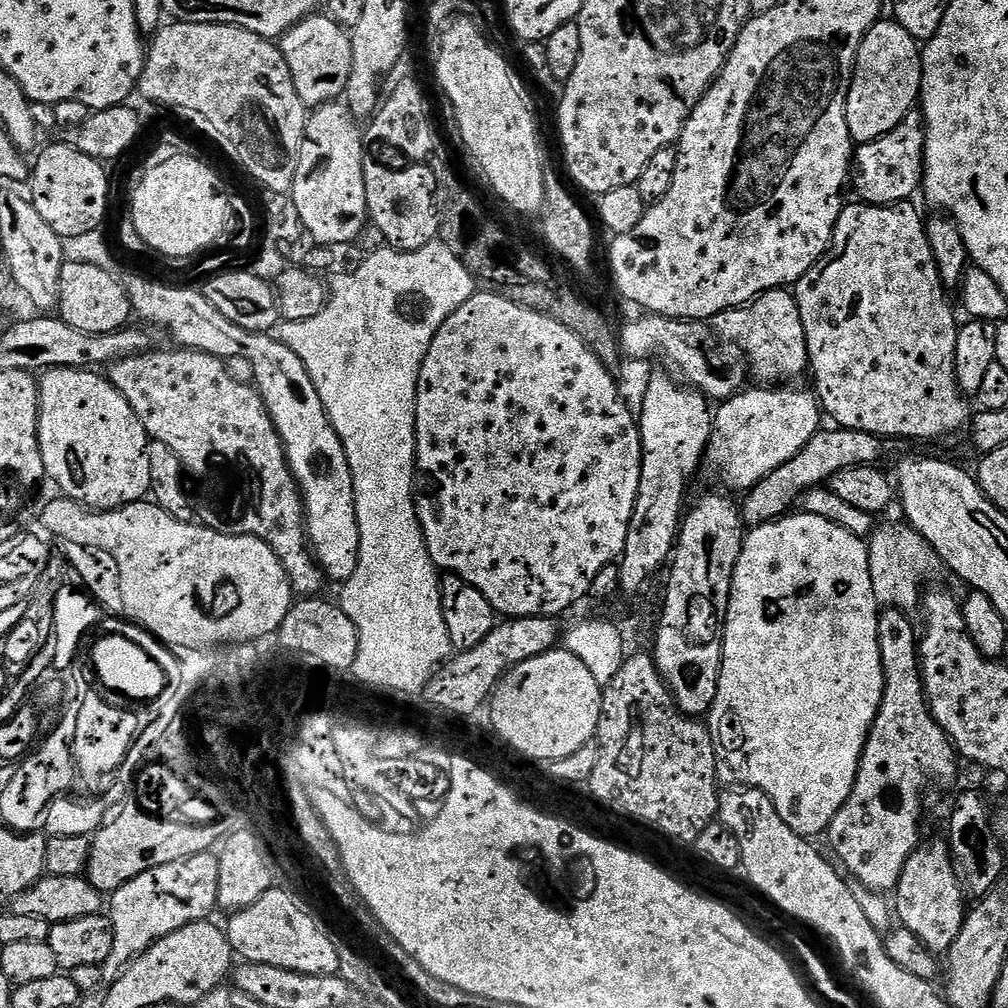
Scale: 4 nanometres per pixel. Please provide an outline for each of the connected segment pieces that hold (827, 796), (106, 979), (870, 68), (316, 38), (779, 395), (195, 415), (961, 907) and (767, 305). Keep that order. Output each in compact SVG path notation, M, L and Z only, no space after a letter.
M800 512L782 516L779 520L771 520L768 524L760 524L745 535L742 554L734 570L732 593L724 623L724 649L718 694L706 720L719 744L716 750L717 773L733 785L762 790L774 802L778 814L782 814L782 822L786 822L790 830L794 830L802 837L816 838L819 832L820 835L827 833L830 822L834 822L834 814L842 810L858 778L862 750L868 741L872 723L878 718L884 693L884 671L878 634L881 611L881 605L872 593L868 545L861 537L850 534L842 526L826 522L826 518Z
M205 850L203 852L192 852L191 854L181 858L178 862L166 862L166 866L154 866L154 870L146 870L146 874L138 874L138 878L130 878L130 882L126 882L116 892L111 893L110 903L107 905L106 912L111 919L112 929L114 930L114 946L110 946L110 958L106 958L106 962L100 965L100 978L105 985L113 984L116 981L116 979L119 978L119 976L122 976L124 974L124 969L130 967L130 965L133 964L135 960L137 960L138 957L140 957L140 955L143 954L143 952L145 952L146 950L150 950L150 946L154 946L162 938L166 938L170 934L174 934L174 930L182 930L182 926L186 926L187 924L193 924L194 922L198 922L199 920L207 920L209 919L209 917L213 915L211 913L212 911L214 910L217 911L218 905L216 903L216 899L218 898L218 866L219 865L220 865L220 858L215 851Z
M881 18L875 26L862 38L862 46L856 55L856 65L852 71L852 85L846 98L846 126L850 126L850 134L857 145L882 138L882 134L890 134L894 126L906 118L908 112L917 107L922 82L922 48L913 36L906 34L902 26L892 18Z
M307 16L282 37L278 47L286 58L286 66L290 66L298 98L302 98L305 106L313 109L319 104L330 104L343 97L350 78L352 38L344 27L333 22L331 16Z
M756 386L741 390L735 396L723 401L715 409L712 418L712 433L708 439L707 463L712 463L712 468L732 488L747 490L753 488L762 478L774 474L778 466L790 462L794 454L798 454L821 431L820 416L822 409L815 391L803 392L796 386Z
M177 347L175 351L149 350L122 358L107 369L107 379L124 395L126 402L130 402L149 437L158 442L166 442L166 446L174 450L175 458L187 468L191 481L203 478L208 484L216 484L220 480L216 468L232 467L233 488L228 492L229 504L209 504L204 500L197 503L197 517L204 518L210 514L216 518L216 531L256 536L266 542L266 546L270 546L270 550L274 550L274 554L282 562L293 593L300 598L315 597L319 593L316 591L326 584L326 577L312 555L308 542L308 529L304 527L304 498L292 477L284 444L280 441L270 414L264 409L260 393L251 383L243 384L242 381L235 380L228 373L229 365L216 356L194 352L190 348Z
M947 839L924 842L917 847L902 870L894 889L895 896L894 916L900 919L897 921L902 927L910 930L910 934L917 936L932 952L947 953L954 938L958 938L966 915L966 892L958 879Z
M774 288L771 292L763 292L743 308L720 313L715 317L714 324L725 337L736 336L740 343L739 351L750 365L751 375L760 379L757 381L792 382L795 376L803 372L805 375L809 367L808 343L796 298L791 291Z

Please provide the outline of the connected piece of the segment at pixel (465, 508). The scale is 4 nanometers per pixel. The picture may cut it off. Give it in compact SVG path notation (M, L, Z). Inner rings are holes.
M477 290L465 304L454 310L454 314L450 314L450 318L446 318L434 342L430 342L416 391L416 466L423 475L425 472L432 477L440 490L440 524L450 530L444 531L438 540L435 530L427 527L424 540L437 569L447 570L470 582L470 586L477 588L501 617L556 618L559 612L588 596L594 578L598 578L598 570L616 564L624 553L630 518L638 498L641 462L638 420L621 398L615 375L587 348L578 334L554 317L507 301L499 291Z

